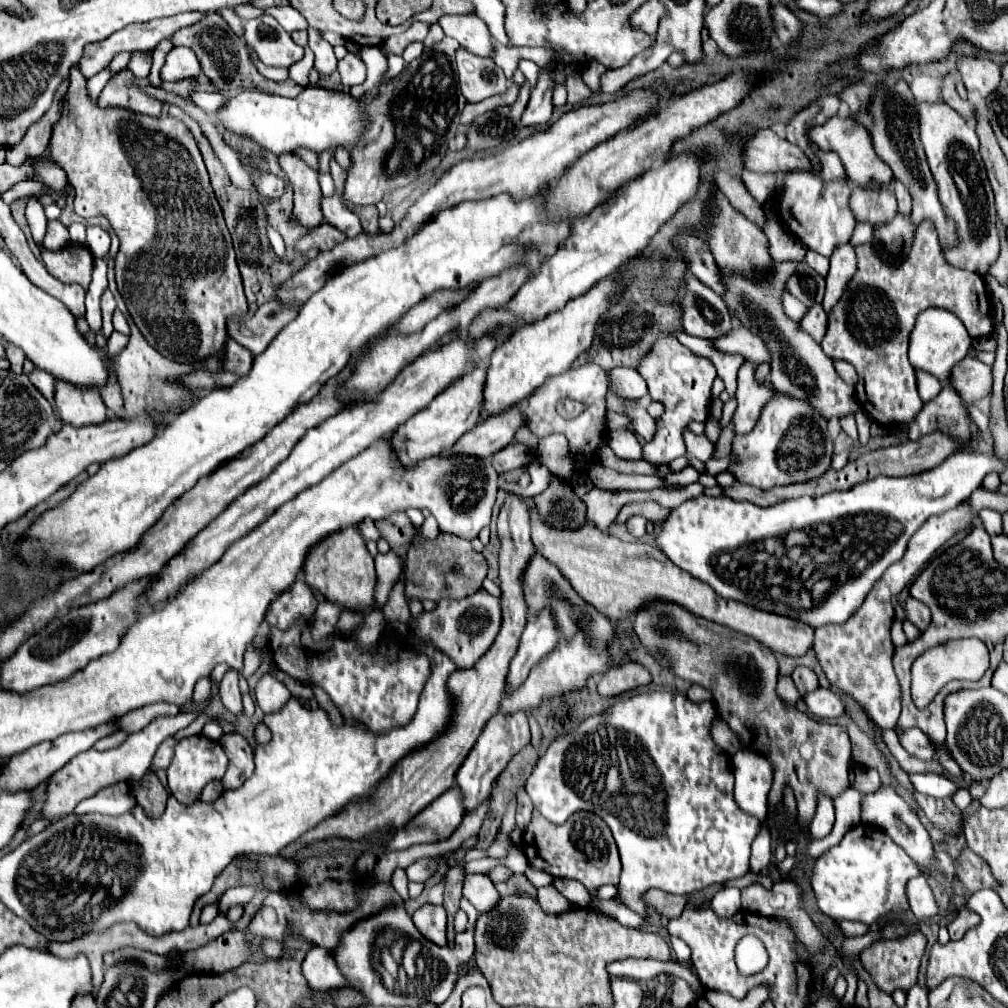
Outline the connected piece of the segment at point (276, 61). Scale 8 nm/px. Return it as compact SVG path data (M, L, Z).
M272 16L248 20L244 24L244 38L266 66L290 68L304 56L304 48L294 44L290 34Z

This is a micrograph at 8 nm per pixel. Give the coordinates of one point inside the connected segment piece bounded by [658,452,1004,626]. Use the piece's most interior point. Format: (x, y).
(711, 538)

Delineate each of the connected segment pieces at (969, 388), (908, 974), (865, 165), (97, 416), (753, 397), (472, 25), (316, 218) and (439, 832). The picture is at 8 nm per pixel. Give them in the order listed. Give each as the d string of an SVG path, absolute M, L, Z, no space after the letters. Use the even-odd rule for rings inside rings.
M968 354L968 364L964 360L956 366L956 370L952 370L950 384L960 392L960 396L968 404L974 404L980 398L990 396L992 392L992 366ZM962 366L964 366L964 374L962 374Z
M916 930L908 936L900 936L896 940L882 940L882 942L868 946L858 956L858 960L862 962L862 968L872 976L872 982L880 990L884 990L886 994L892 994L896 988L910 990L916 984L916 976L920 970L920 960L924 956L924 948L926 948L926 936L920 930Z
M834 116L834 118L830 118L826 124L812 128L812 130L810 130L810 138L812 138L812 142L814 142L818 148L822 148L822 150L834 150L834 152L840 156L840 160L842 160L842 164L844 164L844 168L846 168L846 174L848 174L848 178L850 178L854 184L858 184L858 186L868 186L868 182L870 182L872 178L878 180L878 182L890 182L890 180L892 180L892 170L890 170L890 166L888 166L886 162L882 162L882 160L878 158L878 154L874 154L874 144L872 144L870 132L868 132L862 124L858 124L854 118Z
M56 382L56 406L66 424L90 426L108 420L106 406L96 390L72 390L66 382Z
M746 362L742 366L742 370L738 372L737 384L738 408L732 416L734 434L748 434L754 428L764 402L768 402L768 398L772 396L772 384L756 382L752 362Z
M464 14L464 16L442 16L438 20L442 26L444 34L458 40L462 48L470 50L472 54L478 56L492 56L494 46L492 46L492 34L488 32L488 26L484 20L480 20L474 14Z
M294 154L280 156L280 166L286 172L290 184L294 186L294 202L296 202L294 214L310 230L320 226L324 222L324 214L320 208L322 192L318 186L316 170L312 170L304 160L300 160Z
M458 786L446 790L436 802L428 804L404 828L396 830L388 850L404 850L412 844L434 844L454 834L464 818L464 794Z

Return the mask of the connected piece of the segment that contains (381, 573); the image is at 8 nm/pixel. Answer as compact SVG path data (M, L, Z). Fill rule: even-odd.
M394 550L386 552L386 554L378 554L376 558L376 590L374 590L374 608L376 610L382 610L384 604L388 602L388 596L394 588L394 584L398 582L400 574L402 574L402 556Z

